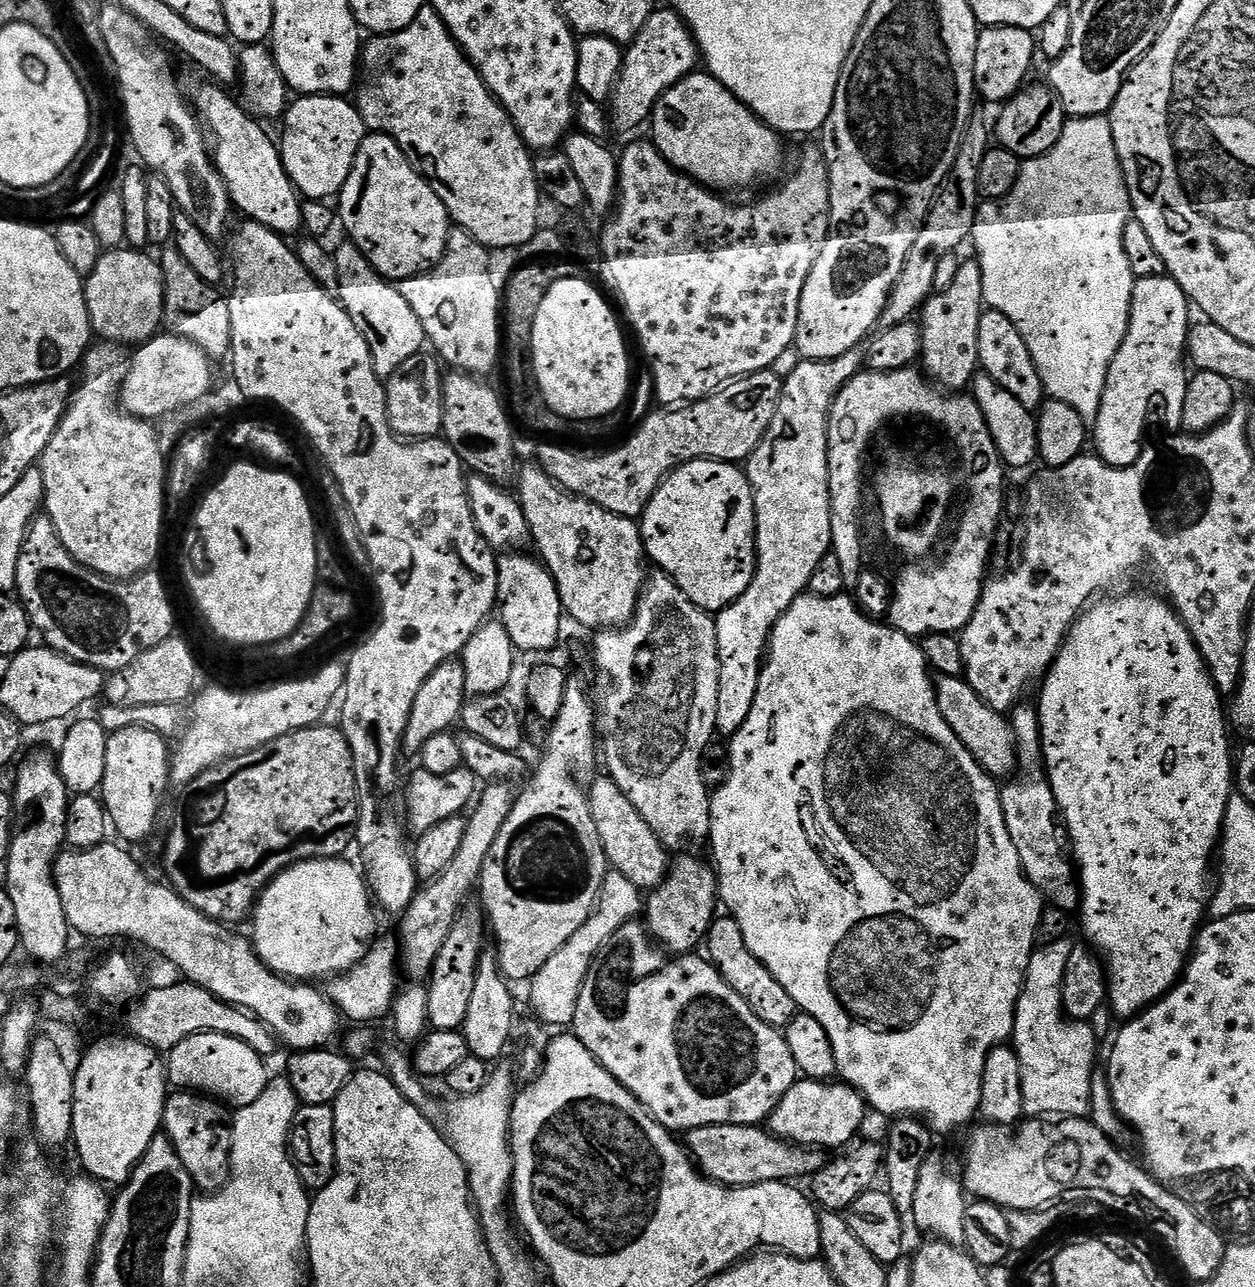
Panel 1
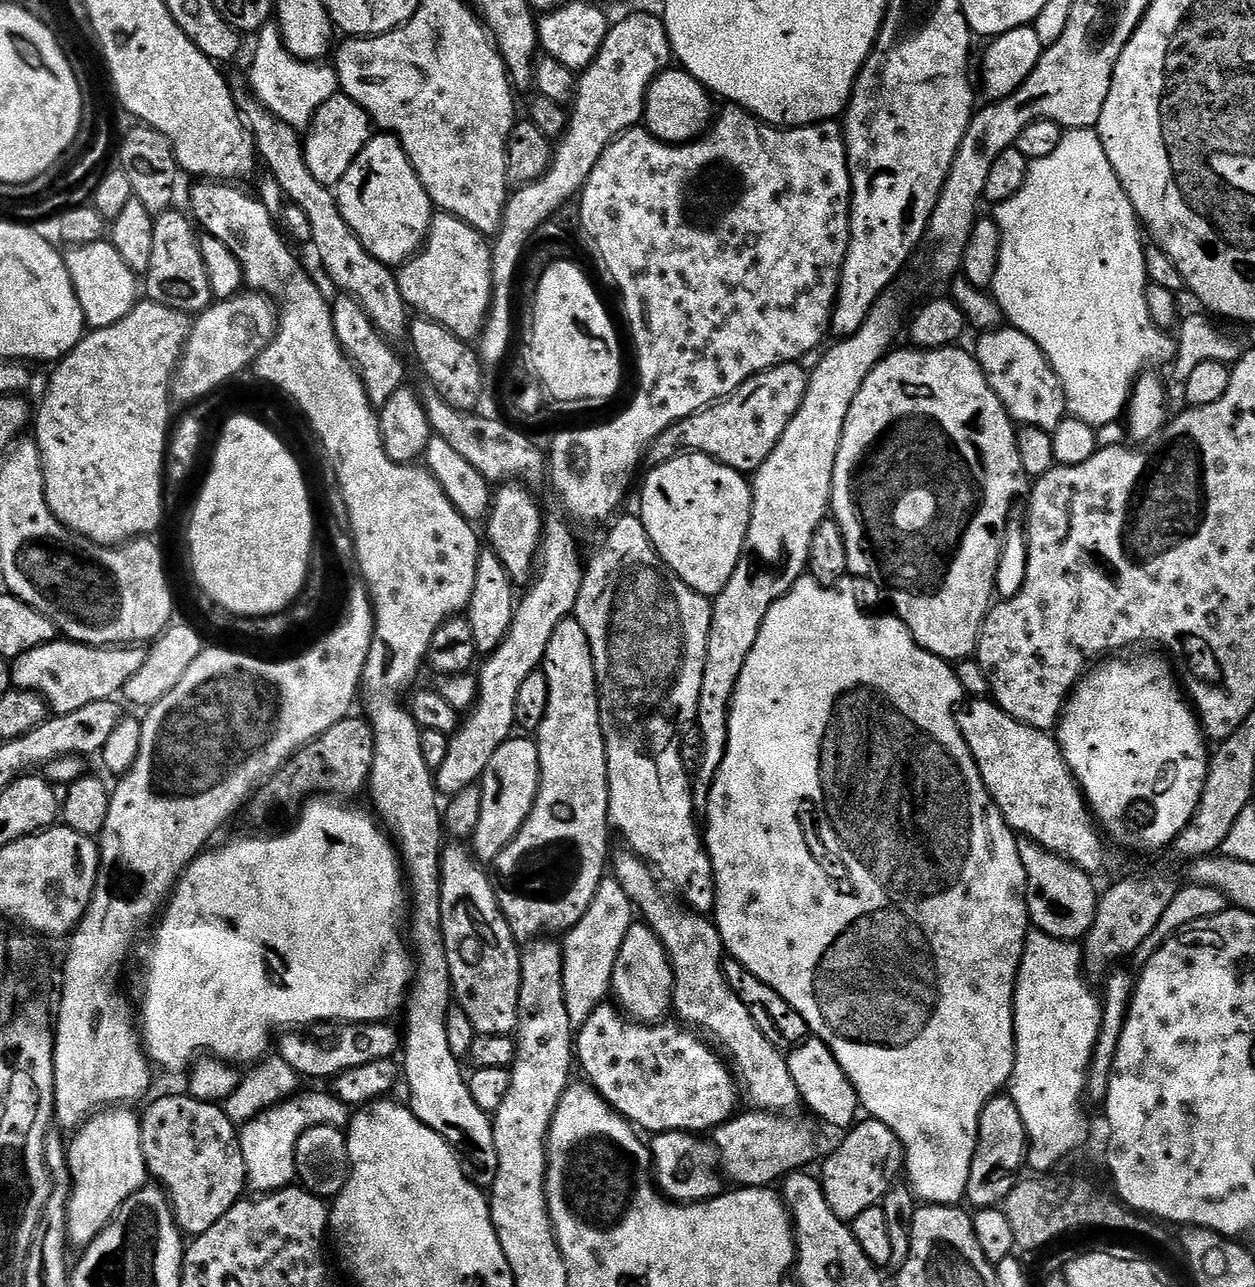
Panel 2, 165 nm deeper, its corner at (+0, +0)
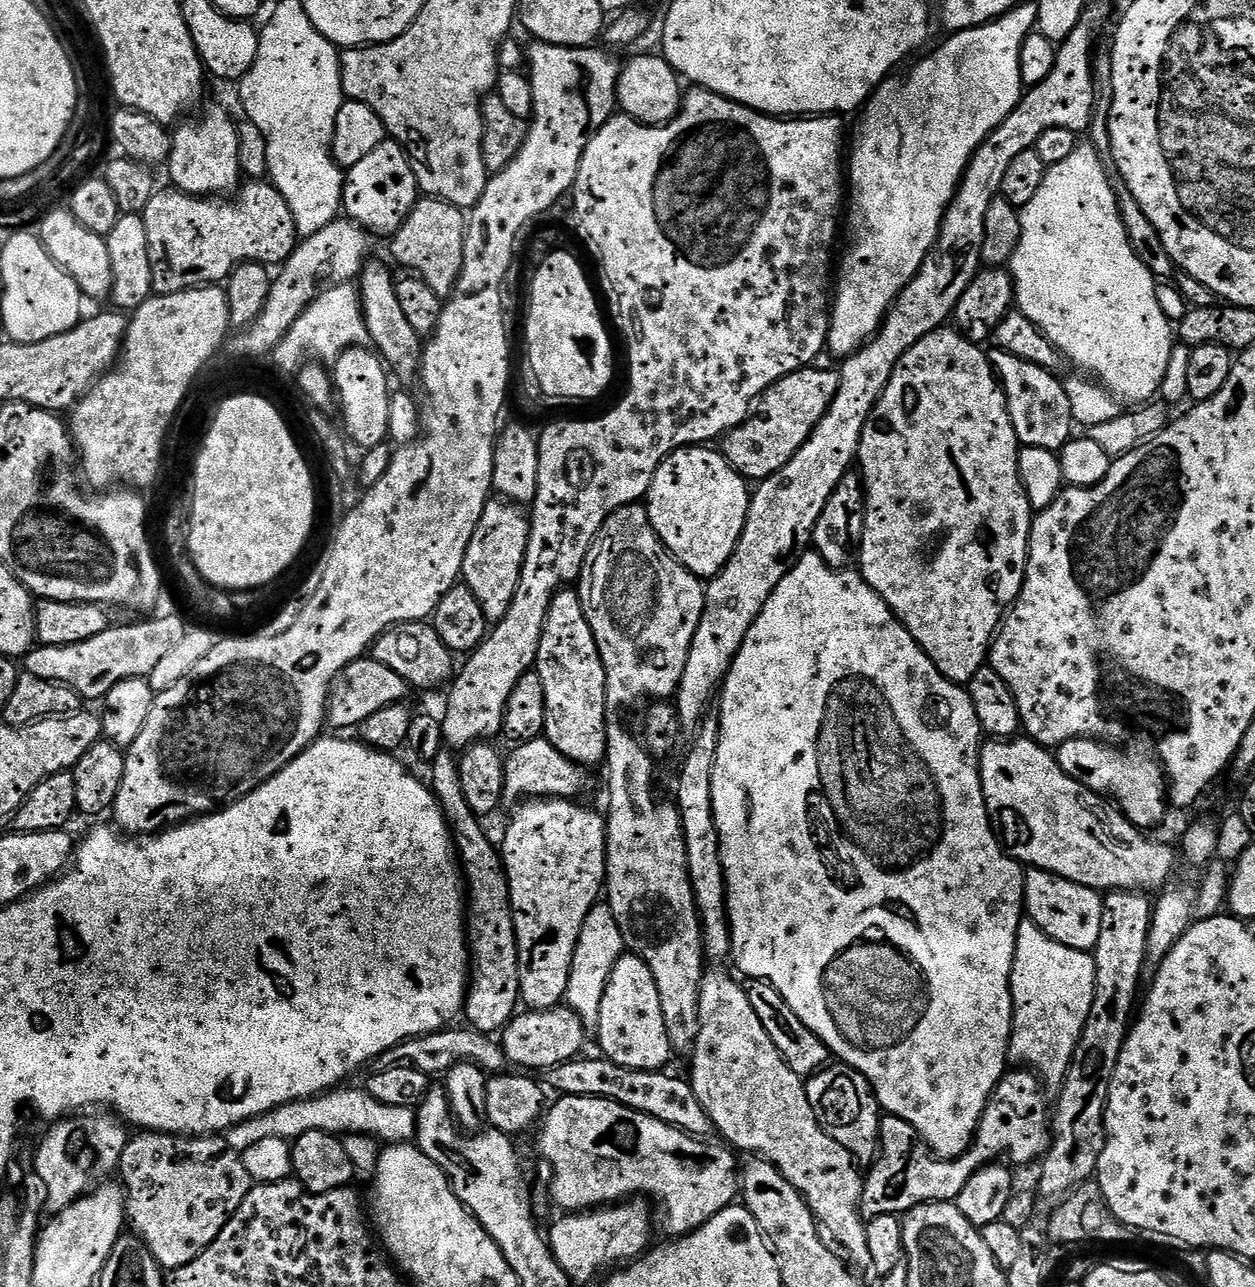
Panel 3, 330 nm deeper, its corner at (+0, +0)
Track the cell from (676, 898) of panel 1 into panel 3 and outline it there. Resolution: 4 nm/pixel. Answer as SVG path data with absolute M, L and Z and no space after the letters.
M625 954L618 958L610 978L606 982L606 994L602 994L602 1010L598 1014L598 1026L594 1036L600 1039L603 1059L623 1068L633 1068L643 1072L658 1072L667 1069L668 1059L674 1056L672 1043L666 1034L666 1021L662 1018L662 1001L658 998L658 986L650 966L641 956Z

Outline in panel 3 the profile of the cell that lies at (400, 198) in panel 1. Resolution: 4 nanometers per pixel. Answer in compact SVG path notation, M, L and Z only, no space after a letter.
M385 138L376 149L370 150L358 166L347 169L344 177L343 215L361 228L367 228L376 238L394 235L412 213L417 199L418 185L412 161L404 147L391 138Z

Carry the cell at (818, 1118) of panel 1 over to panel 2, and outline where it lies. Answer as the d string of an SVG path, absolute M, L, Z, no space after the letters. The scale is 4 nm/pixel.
M747 1111L733 1115L727 1124L720 1125L714 1132L716 1136L714 1147L720 1157L720 1167L723 1175L729 1181L733 1180L733 1185L741 1188L766 1188L775 1185L775 1180L776 1183L783 1181L784 1177L790 1175L791 1172L798 1172L809 1167L808 1163L816 1156L816 1132L812 1129L811 1119L808 1119L809 1121L795 1120L792 1114Z

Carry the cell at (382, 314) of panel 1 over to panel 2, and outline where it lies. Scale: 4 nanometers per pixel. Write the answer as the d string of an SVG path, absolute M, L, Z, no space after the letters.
M340 294L337 297L337 300L331 301L331 306L338 342L344 347L344 353L348 355L349 360L355 364L356 370L366 386L366 394L370 398L372 407L378 410L386 402L390 402L394 390L405 387L404 360L392 349L395 347L390 343L388 337L376 329L364 307L355 298L347 294Z

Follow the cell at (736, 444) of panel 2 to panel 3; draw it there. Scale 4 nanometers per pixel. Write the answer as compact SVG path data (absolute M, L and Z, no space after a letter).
M806 367L790 373L774 386L770 386L756 401L752 415L740 423L733 432L723 437L722 455L728 465L749 482L759 482L768 476L773 476L778 470L782 470L782 466L786 466L786 462L790 462L790 458L794 458L794 454L798 454L798 450L802 450L802 446L810 438L810 434L818 426L818 422L822 422L834 394L838 394L839 381L839 371L827 372Z

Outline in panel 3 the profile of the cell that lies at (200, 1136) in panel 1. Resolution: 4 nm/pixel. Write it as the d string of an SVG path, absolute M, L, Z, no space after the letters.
M147 1130L136 1135L129 1139L126 1150L122 1150L118 1169L124 1189L126 1216L131 1231L144 1237L161 1269L175 1270L194 1262L194 1258L198 1258L198 1254L205 1252L214 1238L222 1234L226 1222L230 1222L238 1206L242 1206L254 1181L246 1170L243 1155L234 1151L223 1135L173 1136L170 1132Z

